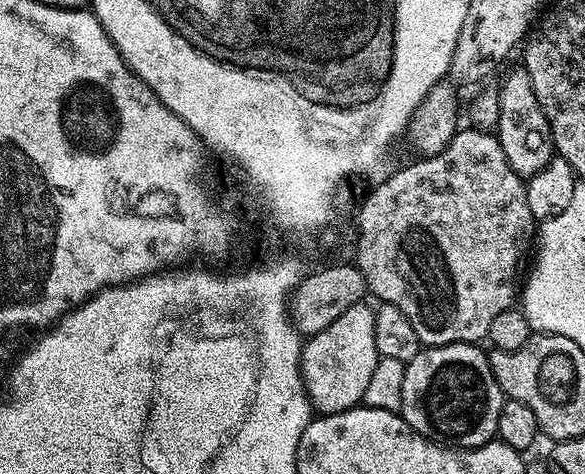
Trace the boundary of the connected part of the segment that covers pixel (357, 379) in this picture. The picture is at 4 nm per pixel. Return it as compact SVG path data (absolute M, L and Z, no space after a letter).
M360 304L337 316L329 328L310 335L303 345L303 386L311 397L314 409L320 415L352 410L362 403L365 388L379 363L377 336L373 336L375 310Z

